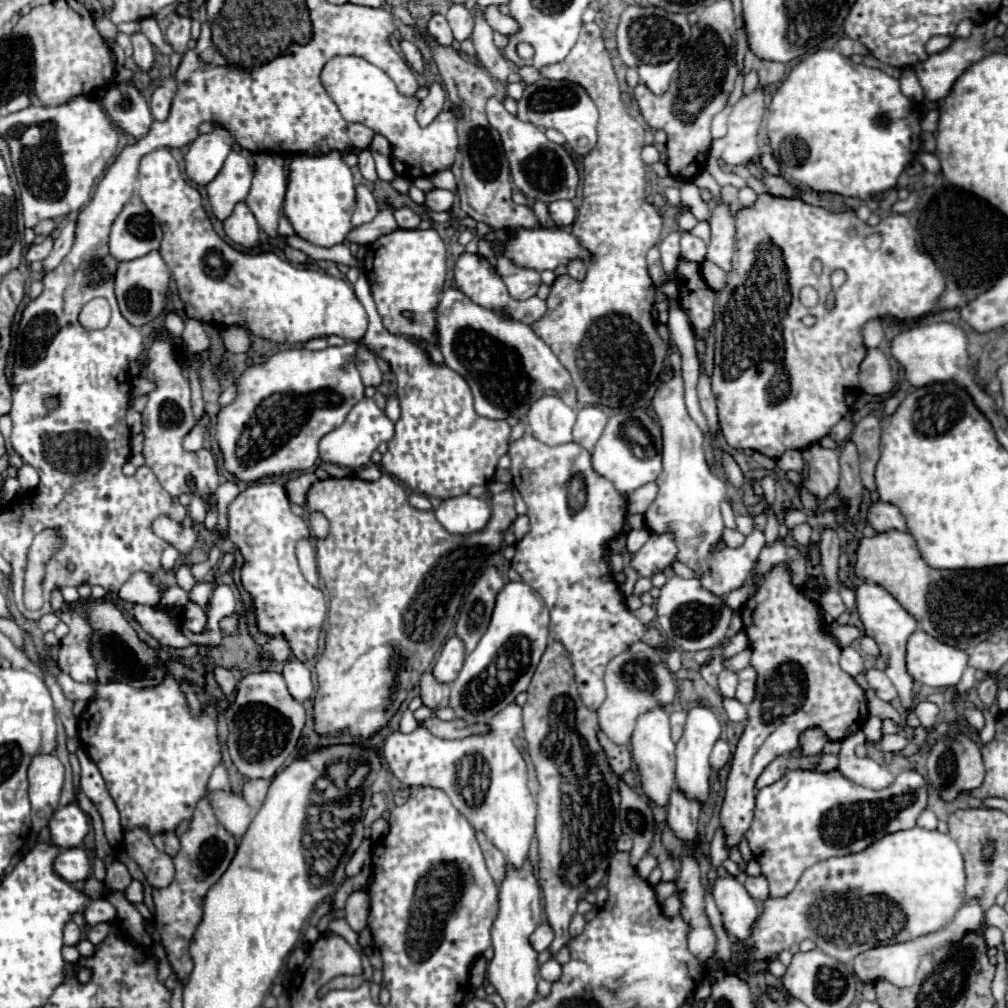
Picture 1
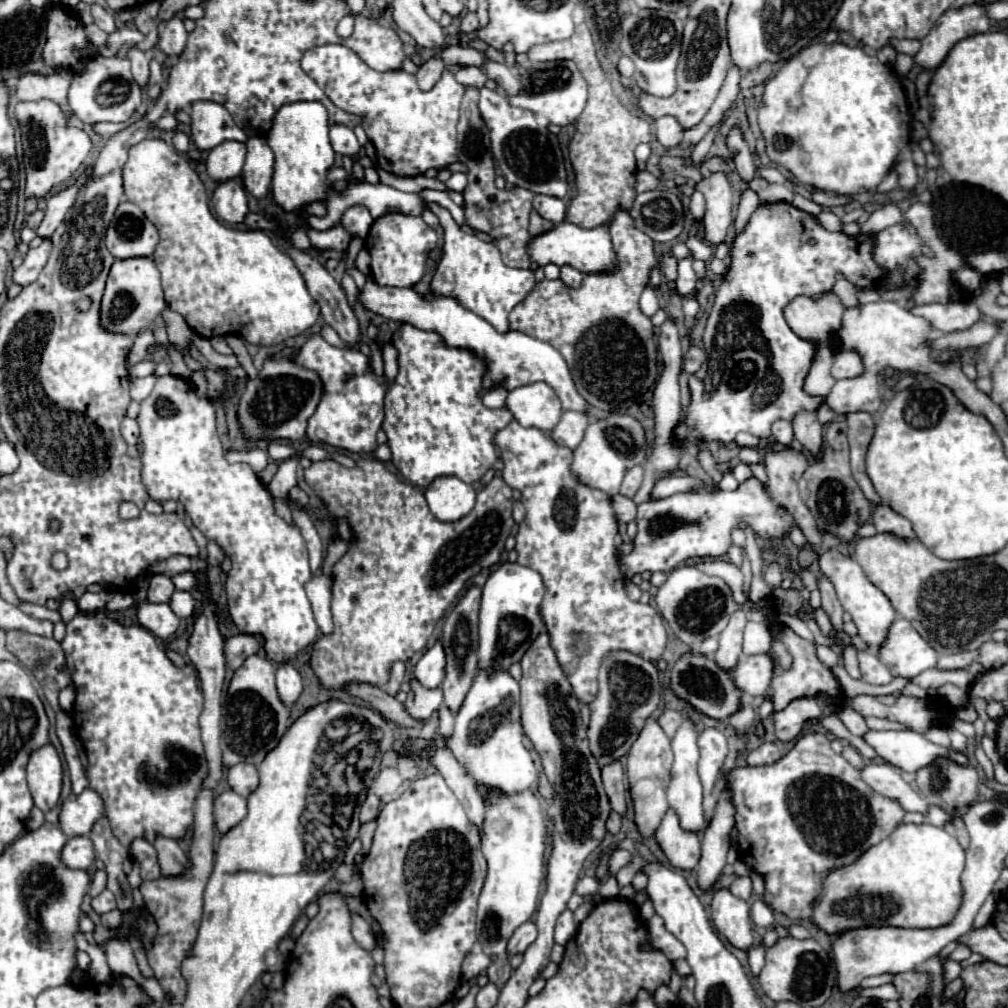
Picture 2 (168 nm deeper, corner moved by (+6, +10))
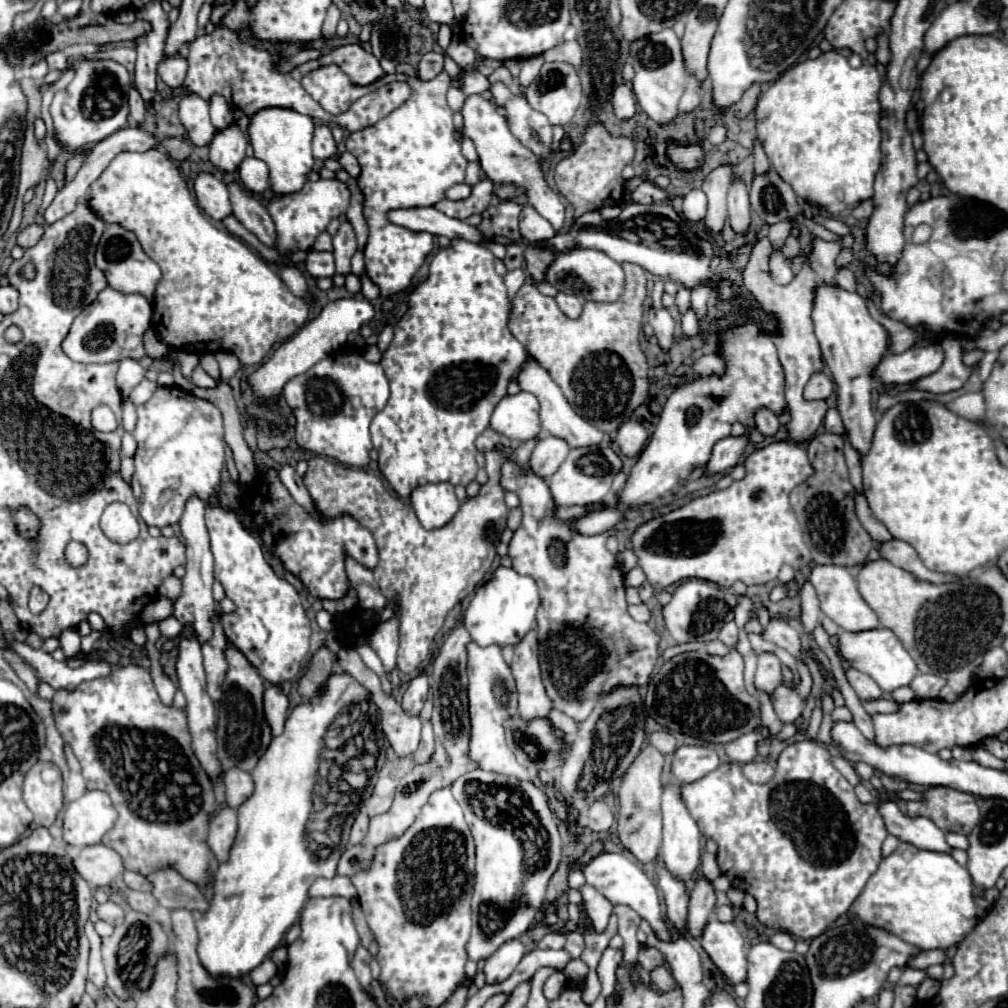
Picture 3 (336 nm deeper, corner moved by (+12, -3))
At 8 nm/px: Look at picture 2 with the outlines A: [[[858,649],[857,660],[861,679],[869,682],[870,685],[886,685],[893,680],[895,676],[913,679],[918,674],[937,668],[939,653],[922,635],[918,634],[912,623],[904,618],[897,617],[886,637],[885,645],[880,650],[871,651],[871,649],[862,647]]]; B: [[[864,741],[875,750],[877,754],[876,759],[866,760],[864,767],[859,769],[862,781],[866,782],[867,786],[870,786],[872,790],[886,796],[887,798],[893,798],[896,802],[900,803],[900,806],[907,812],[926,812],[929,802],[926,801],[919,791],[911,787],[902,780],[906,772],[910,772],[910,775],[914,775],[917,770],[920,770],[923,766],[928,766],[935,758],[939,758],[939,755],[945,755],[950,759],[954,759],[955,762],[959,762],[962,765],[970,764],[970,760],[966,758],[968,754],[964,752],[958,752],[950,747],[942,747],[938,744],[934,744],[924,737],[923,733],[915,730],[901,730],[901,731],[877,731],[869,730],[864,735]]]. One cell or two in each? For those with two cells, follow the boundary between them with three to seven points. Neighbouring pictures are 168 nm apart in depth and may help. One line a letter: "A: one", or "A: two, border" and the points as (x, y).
A: two, border (876, 652), (885, 664), (893, 676)
B: two, border (877, 758), (882, 758), (892, 763), (904, 774)

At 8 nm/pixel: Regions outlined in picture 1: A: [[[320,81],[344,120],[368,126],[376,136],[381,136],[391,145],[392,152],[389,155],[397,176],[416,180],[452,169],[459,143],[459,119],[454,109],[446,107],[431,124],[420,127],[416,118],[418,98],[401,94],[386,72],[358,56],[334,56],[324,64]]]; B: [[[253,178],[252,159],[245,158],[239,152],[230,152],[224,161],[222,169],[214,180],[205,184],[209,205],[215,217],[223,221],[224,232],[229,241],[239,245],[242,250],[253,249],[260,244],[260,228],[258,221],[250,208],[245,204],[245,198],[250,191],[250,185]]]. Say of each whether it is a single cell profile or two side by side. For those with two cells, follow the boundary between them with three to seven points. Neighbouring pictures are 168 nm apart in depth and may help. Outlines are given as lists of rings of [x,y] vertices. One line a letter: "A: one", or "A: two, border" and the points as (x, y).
A: one
B: two, border (244, 201), (240, 201), (222, 220)

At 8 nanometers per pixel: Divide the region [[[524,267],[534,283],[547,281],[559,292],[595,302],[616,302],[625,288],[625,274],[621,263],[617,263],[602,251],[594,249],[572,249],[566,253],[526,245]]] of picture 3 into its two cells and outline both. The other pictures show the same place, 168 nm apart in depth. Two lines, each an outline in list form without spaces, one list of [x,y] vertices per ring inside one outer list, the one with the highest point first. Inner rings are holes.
[[[526,245],[524,267],[528,275],[532,277],[534,283],[545,281],[546,272],[554,262],[555,252],[533,245]]]
[[[572,249],[566,253],[555,253],[545,280],[559,292],[577,296],[585,302],[616,302],[625,288],[622,264],[594,249]]]

